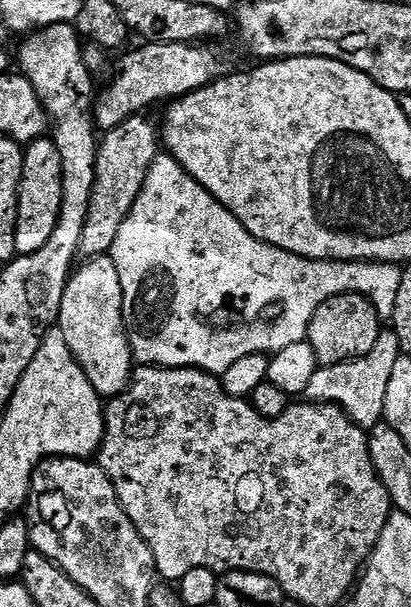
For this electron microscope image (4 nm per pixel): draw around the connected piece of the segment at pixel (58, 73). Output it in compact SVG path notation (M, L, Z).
M71 23L52 24L31 32L16 53L16 65L41 102L44 113L53 125L50 139L61 159L61 209L57 230L82 232L90 206L94 186L94 166L98 146L93 120L94 90L83 57L83 48L77 28Z

